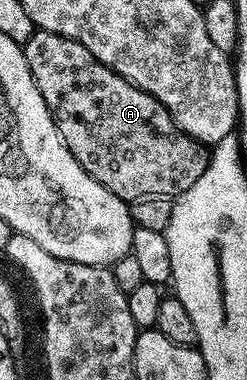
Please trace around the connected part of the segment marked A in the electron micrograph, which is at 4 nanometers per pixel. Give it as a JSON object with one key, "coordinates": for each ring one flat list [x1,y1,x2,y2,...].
{"coordinates":[[37,29,23,42,23,48,35,87,39,87,39,95,43,95,55,119,55,127,59,127,59,135,63,135,63,143,67,143,71,155,75,155,83,171,103,183,107,191,119,195,126,203,134,203,140,197,175,199,187,191,187,187,191,187,191,183,195,183,203,171,207,171,210,150,185,134,173,122,167,107,163,107,159,99,135,87,111,67,99,63,99,59,95,59,95,55,91,55,83,43]]}

